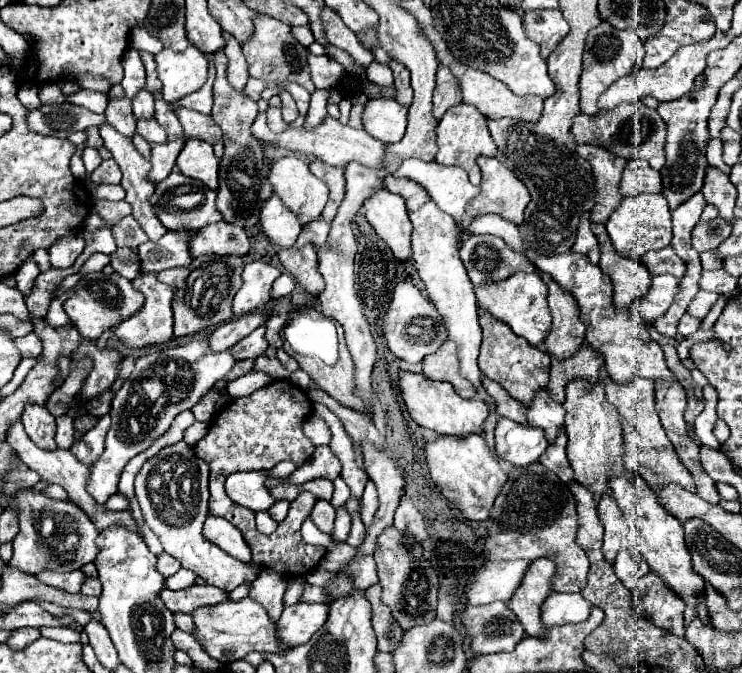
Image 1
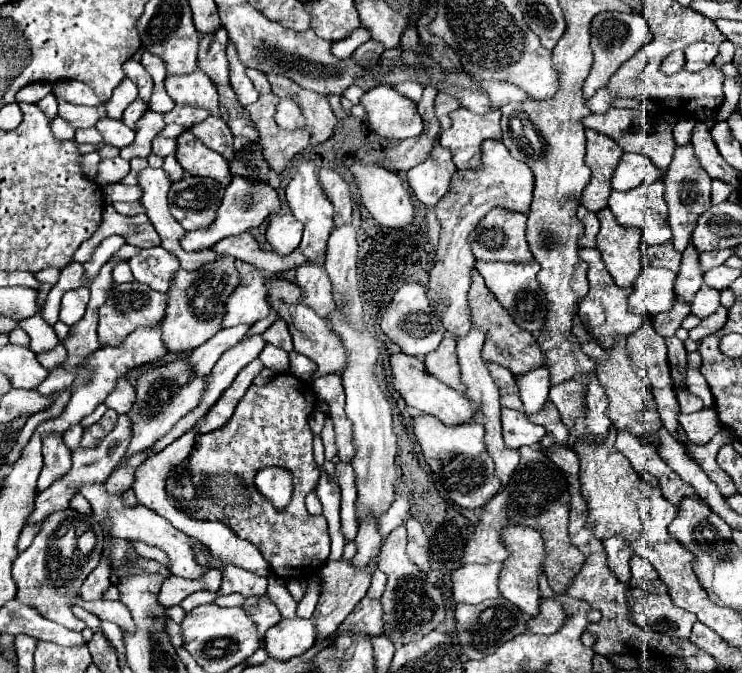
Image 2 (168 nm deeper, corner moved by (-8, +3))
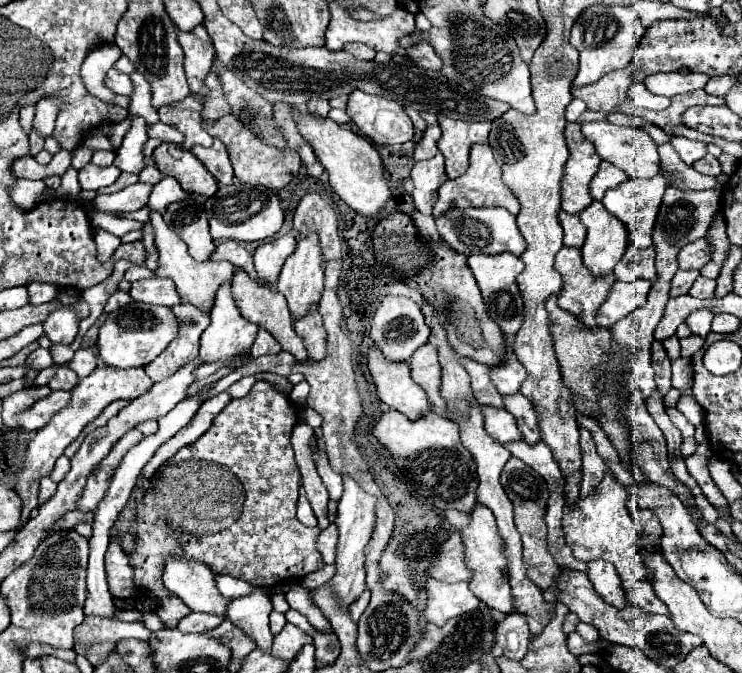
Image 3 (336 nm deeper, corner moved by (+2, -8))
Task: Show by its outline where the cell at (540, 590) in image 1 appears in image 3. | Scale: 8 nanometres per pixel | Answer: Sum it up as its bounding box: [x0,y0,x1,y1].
[462,505,514,615]

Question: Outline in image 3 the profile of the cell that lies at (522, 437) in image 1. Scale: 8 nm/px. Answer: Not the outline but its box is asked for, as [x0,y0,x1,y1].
[482,407,522,445]

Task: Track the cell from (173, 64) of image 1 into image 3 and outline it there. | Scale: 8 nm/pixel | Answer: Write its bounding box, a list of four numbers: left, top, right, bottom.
[158,95,212,149]

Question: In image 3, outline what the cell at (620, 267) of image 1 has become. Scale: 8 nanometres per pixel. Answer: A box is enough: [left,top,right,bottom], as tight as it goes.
[580,201,628,277]

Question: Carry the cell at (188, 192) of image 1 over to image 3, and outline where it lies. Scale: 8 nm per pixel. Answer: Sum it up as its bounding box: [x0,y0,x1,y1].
[164,193,216,261]

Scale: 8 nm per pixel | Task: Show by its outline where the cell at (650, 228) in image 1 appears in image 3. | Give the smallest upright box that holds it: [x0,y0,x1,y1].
[602,175,668,249]

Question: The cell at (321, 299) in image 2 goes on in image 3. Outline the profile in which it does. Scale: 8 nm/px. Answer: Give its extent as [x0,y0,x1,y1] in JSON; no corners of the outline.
[294,305,326,361]

